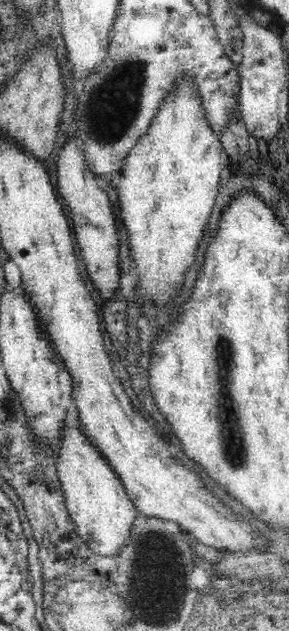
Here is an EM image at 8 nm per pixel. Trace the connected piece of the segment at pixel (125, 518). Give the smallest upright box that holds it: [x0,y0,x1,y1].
[56,425,135,554]

